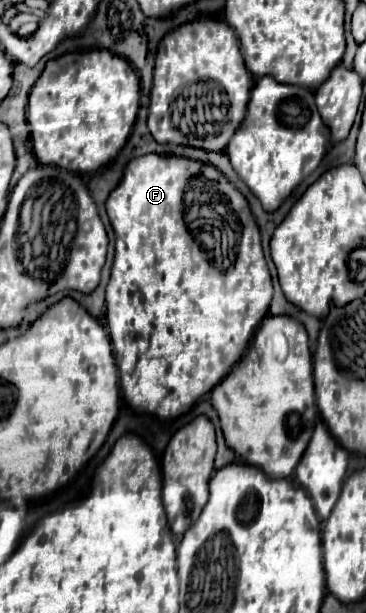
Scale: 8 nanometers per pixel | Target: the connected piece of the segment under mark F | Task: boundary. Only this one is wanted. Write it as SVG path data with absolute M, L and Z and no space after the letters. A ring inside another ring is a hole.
M145 154L145 156L135 158L127 164L123 180L119 182L119 186L107 198L107 214L109 214L111 226L115 230L117 242L115 242L115 262L113 262L113 268L111 268L111 280L107 284L107 314L105 314L105 320L107 320L111 344L113 344L115 362L119 366L123 398L133 410L155 414L161 420L175 420L175 418L183 416L189 408L193 408L201 396L211 392L231 372L231 368L245 354L245 350L247 350L247 346L249 346L249 342L255 334L255 328L259 328L261 320L267 316L273 286L271 286L271 276L269 276L267 262L265 262L265 256L263 256L263 250L261 250L259 228L253 220L253 214L251 214L249 204L243 198L243 194L217 168L201 164L201 162L193 162L189 158L159 156L159 154Z

